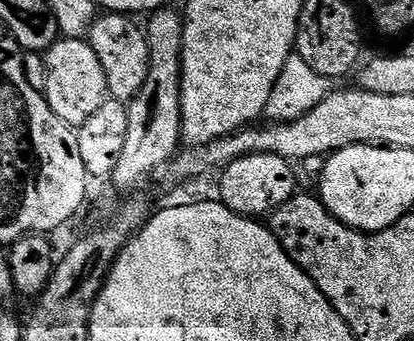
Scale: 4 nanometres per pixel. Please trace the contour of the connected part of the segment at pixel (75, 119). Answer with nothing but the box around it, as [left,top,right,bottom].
[43,38,110,126]

